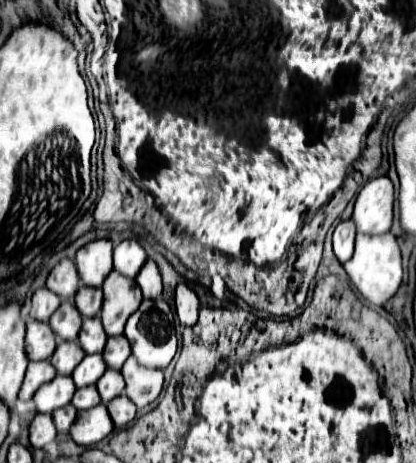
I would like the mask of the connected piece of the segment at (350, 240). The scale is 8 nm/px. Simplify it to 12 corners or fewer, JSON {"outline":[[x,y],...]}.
{"outline":[[338,223],[332,235],[338,261],[354,253],[354,223]]}

